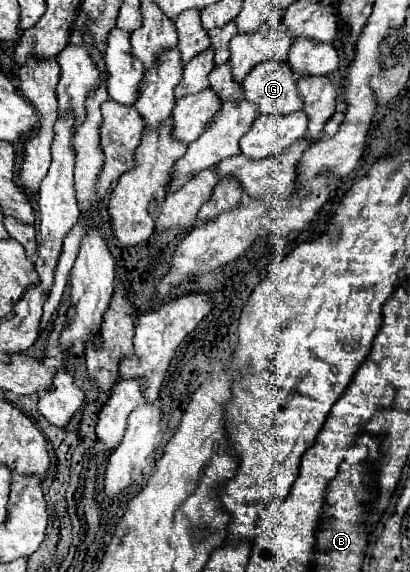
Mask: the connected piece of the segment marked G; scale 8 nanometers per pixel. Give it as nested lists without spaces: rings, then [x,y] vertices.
[[[277,59],[263,61],[263,63],[255,65],[249,71],[249,75],[245,77],[243,89],[245,89],[245,99],[251,103],[257,103],[259,113],[287,115],[287,113],[295,113],[303,107],[303,101],[297,95],[297,83],[295,83],[295,77],[293,77],[289,65],[283,61],[277,61]]]

